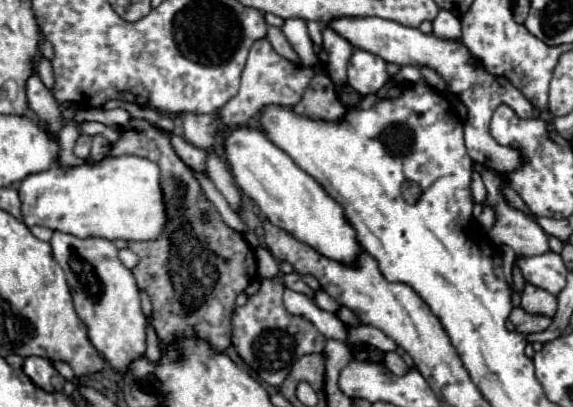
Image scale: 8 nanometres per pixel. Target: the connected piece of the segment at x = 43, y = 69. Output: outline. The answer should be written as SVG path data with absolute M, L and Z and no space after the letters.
M40 58L36 64L36 72L40 76L40 80L44 82L44 86L50 90L54 86L54 74L52 74L52 64L46 58Z

